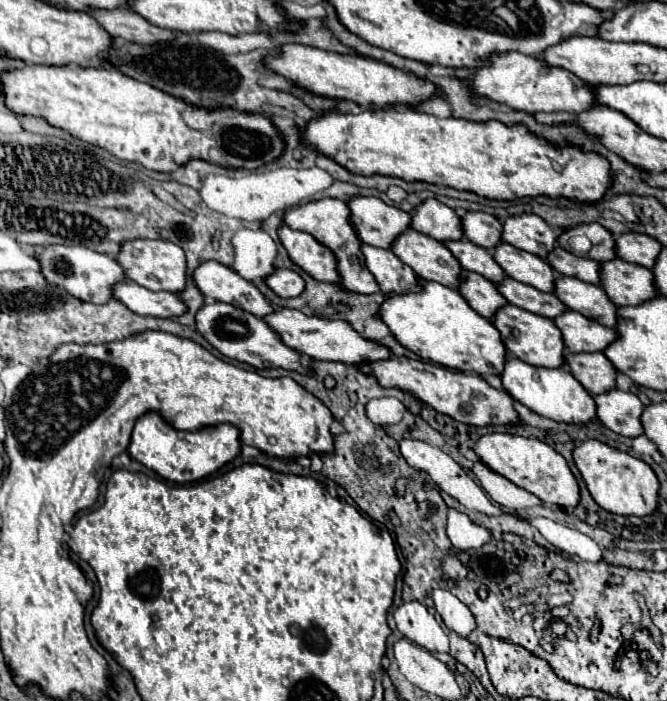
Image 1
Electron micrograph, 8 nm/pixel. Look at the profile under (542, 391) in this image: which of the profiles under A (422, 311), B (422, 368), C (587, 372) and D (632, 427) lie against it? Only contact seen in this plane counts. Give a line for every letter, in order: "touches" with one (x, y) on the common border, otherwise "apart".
A: touches (503, 364)
B: touches (509, 394)
C: touches (578, 381)
D: touches (596, 408)

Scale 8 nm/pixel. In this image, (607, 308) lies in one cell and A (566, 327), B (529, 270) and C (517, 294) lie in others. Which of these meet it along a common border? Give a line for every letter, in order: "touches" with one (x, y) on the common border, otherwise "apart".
A: touches (592, 319)
B: touches (554, 283)
C: touches (561, 301)

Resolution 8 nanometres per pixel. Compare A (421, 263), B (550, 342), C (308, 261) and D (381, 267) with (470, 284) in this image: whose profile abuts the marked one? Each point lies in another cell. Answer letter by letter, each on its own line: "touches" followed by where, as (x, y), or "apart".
A: touches (459, 279)
B: touches (498, 310)
C: apart
D: apart

